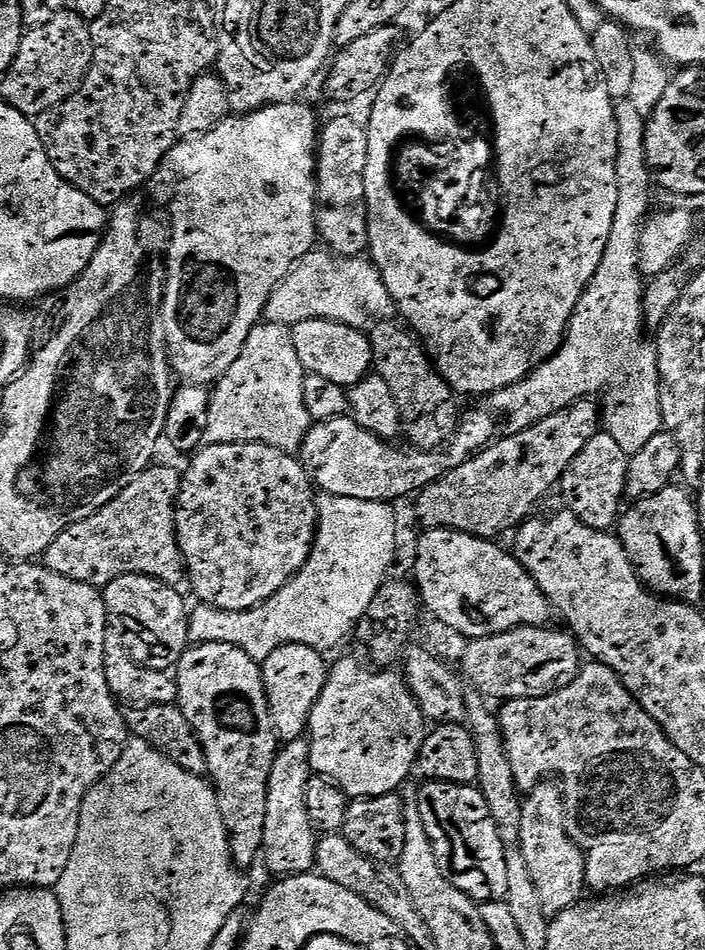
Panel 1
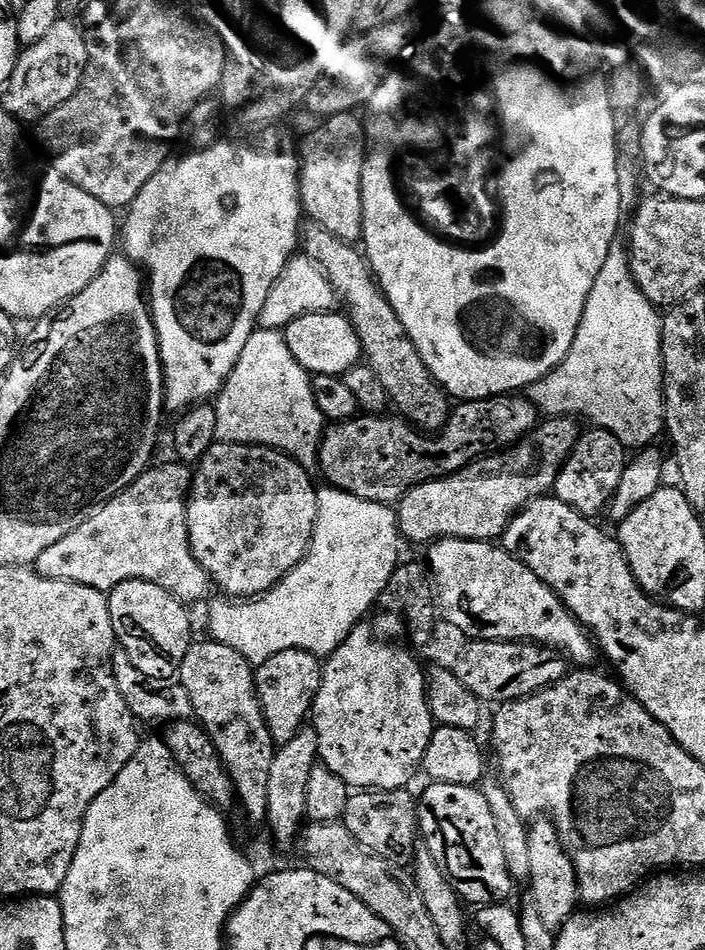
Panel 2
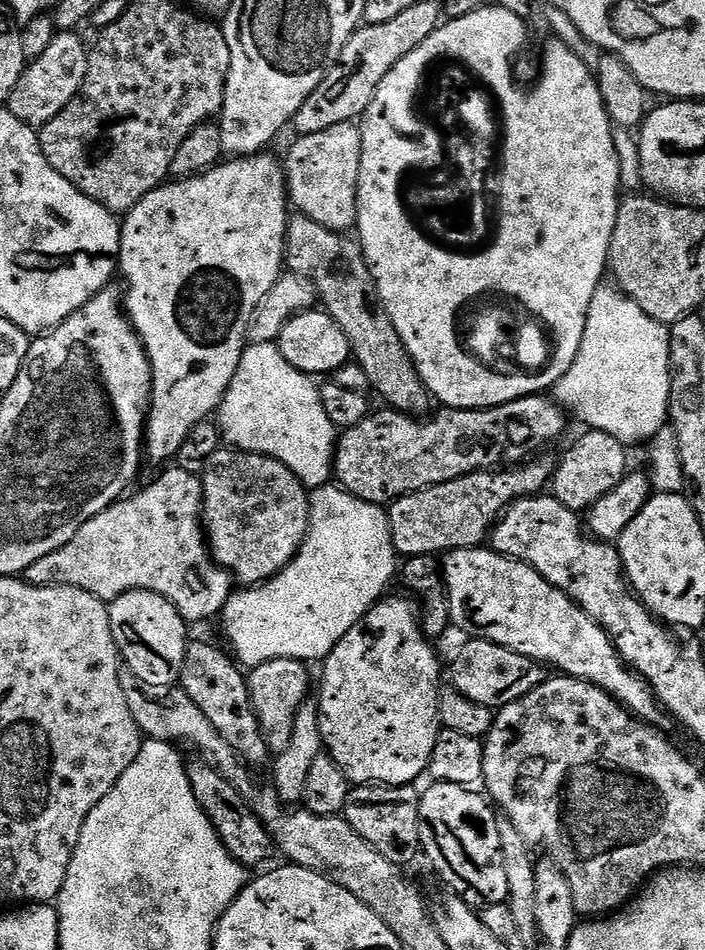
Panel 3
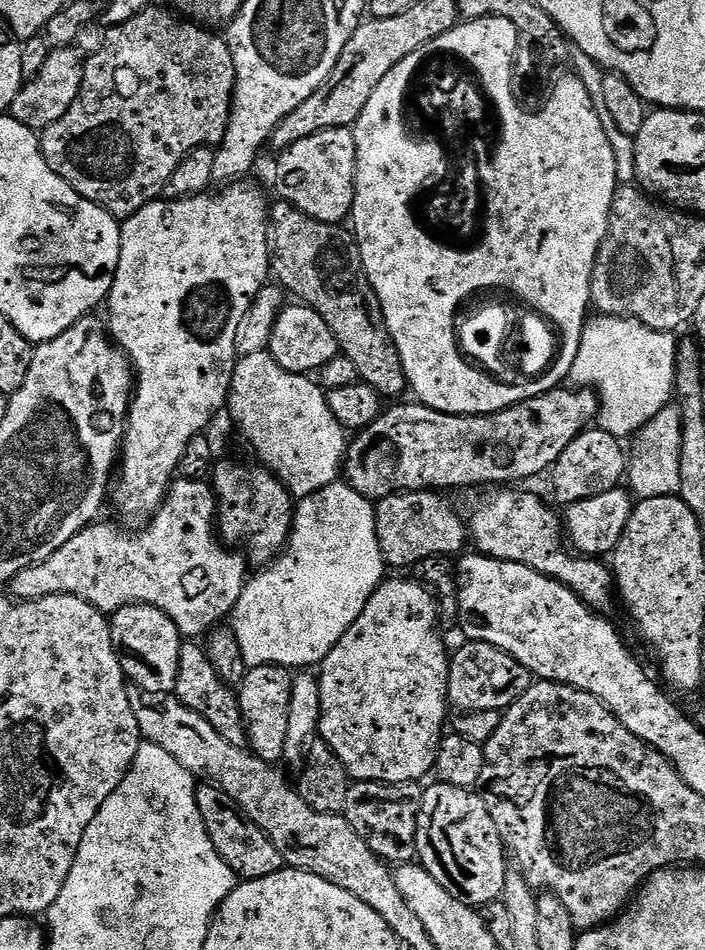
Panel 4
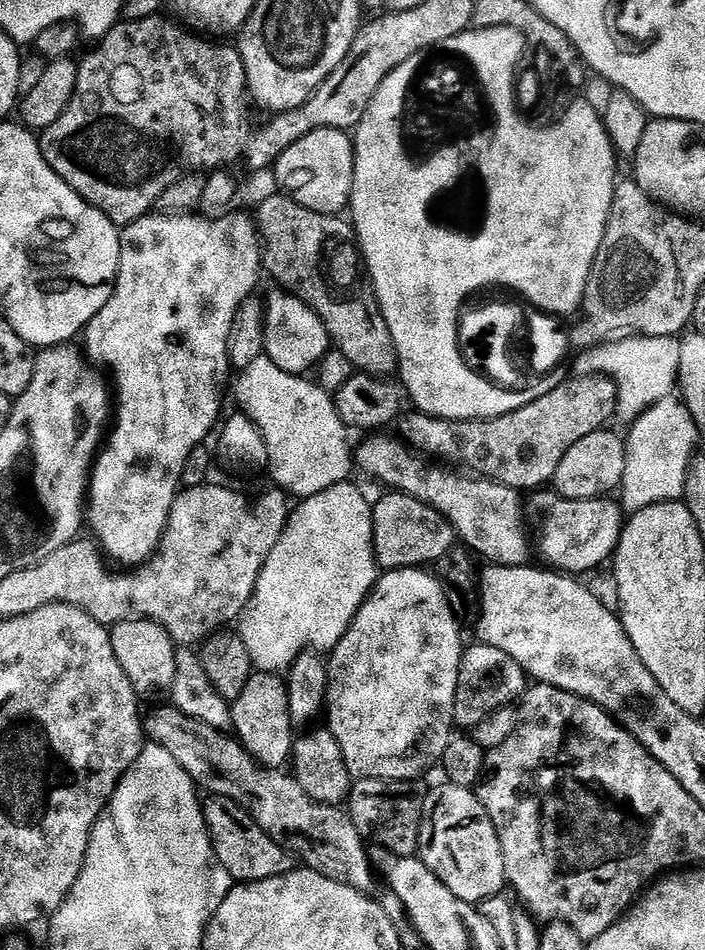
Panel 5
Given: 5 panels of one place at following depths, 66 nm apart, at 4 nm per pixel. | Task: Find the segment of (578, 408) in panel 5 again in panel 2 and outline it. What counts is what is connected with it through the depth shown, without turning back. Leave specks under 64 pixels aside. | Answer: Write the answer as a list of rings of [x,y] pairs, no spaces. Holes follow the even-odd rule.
[[[518,394],[457,403],[449,411],[444,427],[431,438],[421,434],[403,418],[387,420],[384,416],[364,415],[357,415],[356,419],[348,420],[345,424],[333,424],[325,431],[324,438],[320,441],[318,472],[328,479],[325,481],[333,488],[346,494],[354,494],[358,498],[366,498],[366,502],[378,502],[389,506],[399,505],[401,498],[414,486],[424,484],[427,480],[439,480],[440,477],[462,470],[476,460],[483,460],[485,456],[503,452],[525,436],[529,436],[538,425],[536,405]]]

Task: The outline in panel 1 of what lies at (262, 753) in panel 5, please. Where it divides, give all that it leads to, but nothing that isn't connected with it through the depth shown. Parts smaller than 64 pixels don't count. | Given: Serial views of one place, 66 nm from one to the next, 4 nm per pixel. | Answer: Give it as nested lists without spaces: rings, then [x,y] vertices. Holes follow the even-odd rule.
[[[283,644],[270,654],[270,658],[262,661],[268,705],[272,707],[272,717],[281,741],[301,739],[309,731],[312,711],[330,675],[330,664],[324,661],[324,656],[321,649],[305,644]]]

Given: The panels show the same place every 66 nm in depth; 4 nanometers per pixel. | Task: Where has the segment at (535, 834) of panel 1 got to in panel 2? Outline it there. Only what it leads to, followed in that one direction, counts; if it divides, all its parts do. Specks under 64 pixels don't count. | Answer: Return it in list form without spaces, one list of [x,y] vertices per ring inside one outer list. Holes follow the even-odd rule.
[[[537,819],[529,827],[528,836],[530,850],[529,881],[530,886],[532,886],[530,898],[538,906],[538,912],[542,914],[542,922],[546,922],[548,928],[558,930],[571,916],[576,915],[578,905],[581,903],[580,883],[576,877],[576,867],[570,858],[570,854],[564,848],[562,838],[551,819]]]

